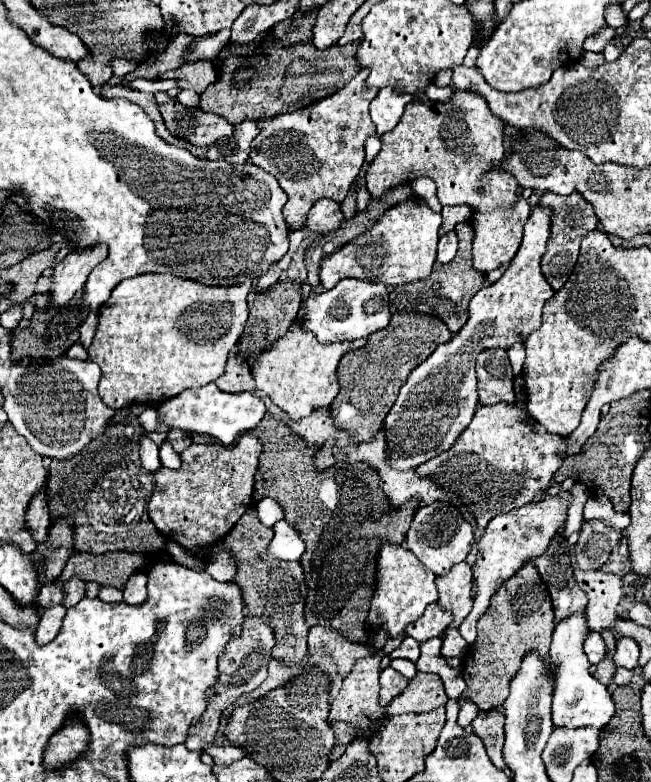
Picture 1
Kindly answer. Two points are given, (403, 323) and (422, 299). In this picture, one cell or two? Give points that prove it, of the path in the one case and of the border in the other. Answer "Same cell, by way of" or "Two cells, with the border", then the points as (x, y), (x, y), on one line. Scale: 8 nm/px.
Two cells, with the border (392, 315), (409, 312), (431, 314), (431, 316), (437, 316), (437, 318), (443, 320), (450, 328), (450, 331), (454, 333)

